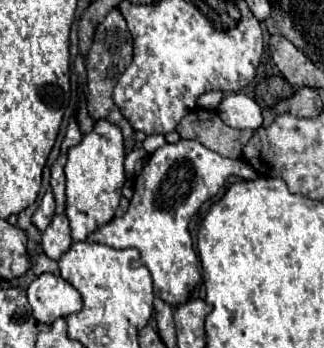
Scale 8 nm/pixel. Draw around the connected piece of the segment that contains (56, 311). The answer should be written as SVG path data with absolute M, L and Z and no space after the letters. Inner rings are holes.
M43 273L27 289L29 305L37 321L51 325L59 317L67 317L83 307L79 291L61 275Z

